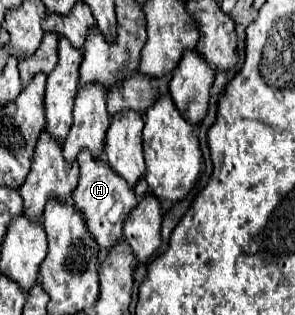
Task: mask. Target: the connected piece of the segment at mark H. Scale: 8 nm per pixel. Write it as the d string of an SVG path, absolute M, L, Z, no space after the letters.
M83 150L81 156L77 156L77 162L81 172L79 172L79 184L73 192L73 202L79 214L83 216L89 234L99 244L99 252L105 254L113 246L123 242L123 222L129 210L133 210L133 206L137 206L139 200L135 198L133 190L129 190L129 186L125 186L125 182L121 182L121 178L117 178L117 174L109 170L109 166L103 160L91 158L87 150Z

